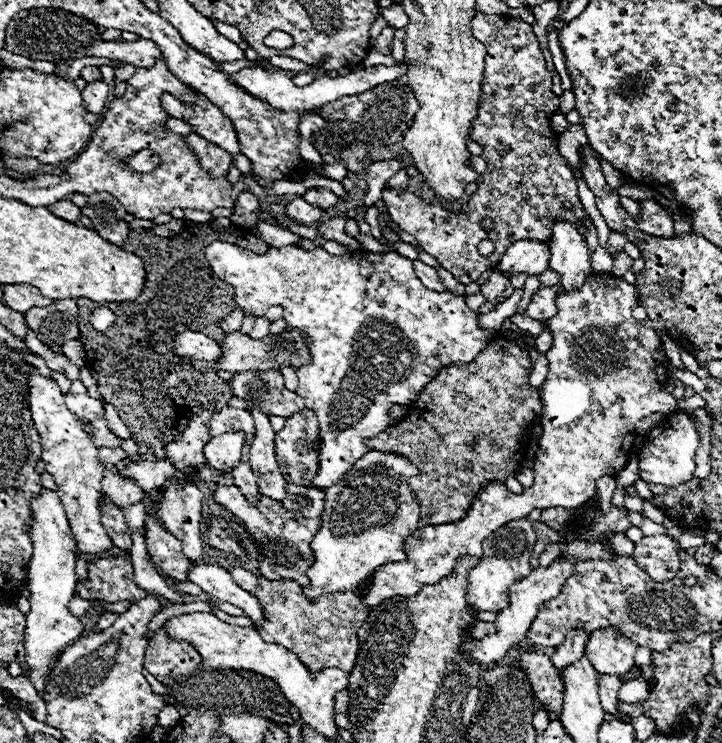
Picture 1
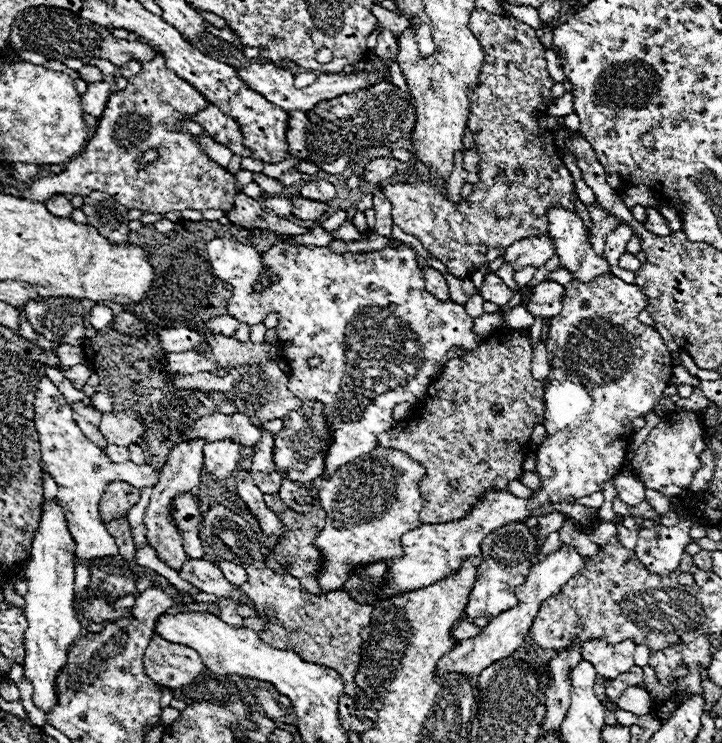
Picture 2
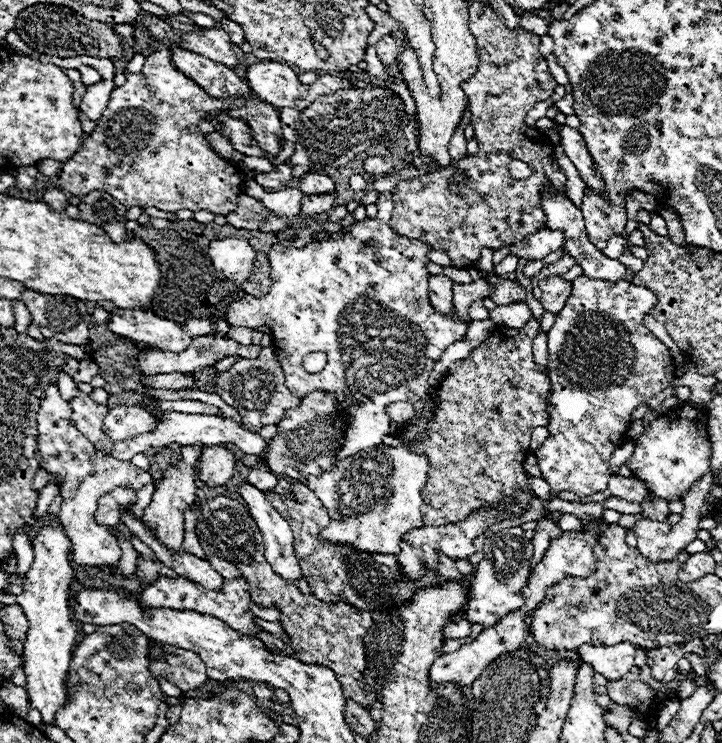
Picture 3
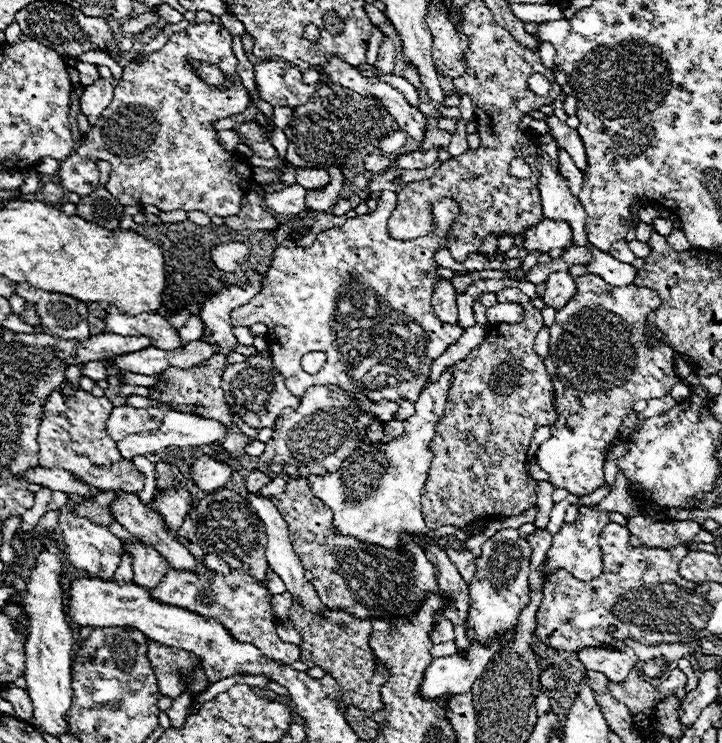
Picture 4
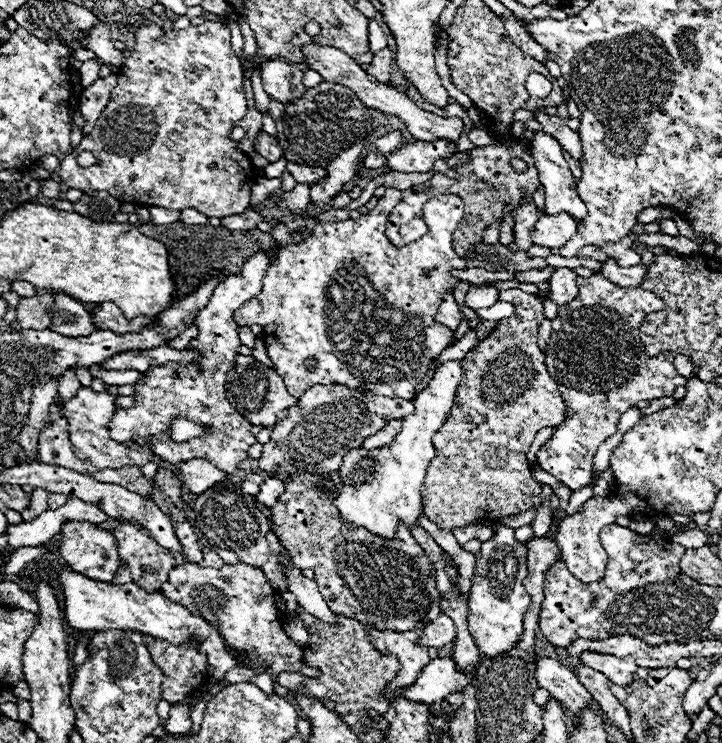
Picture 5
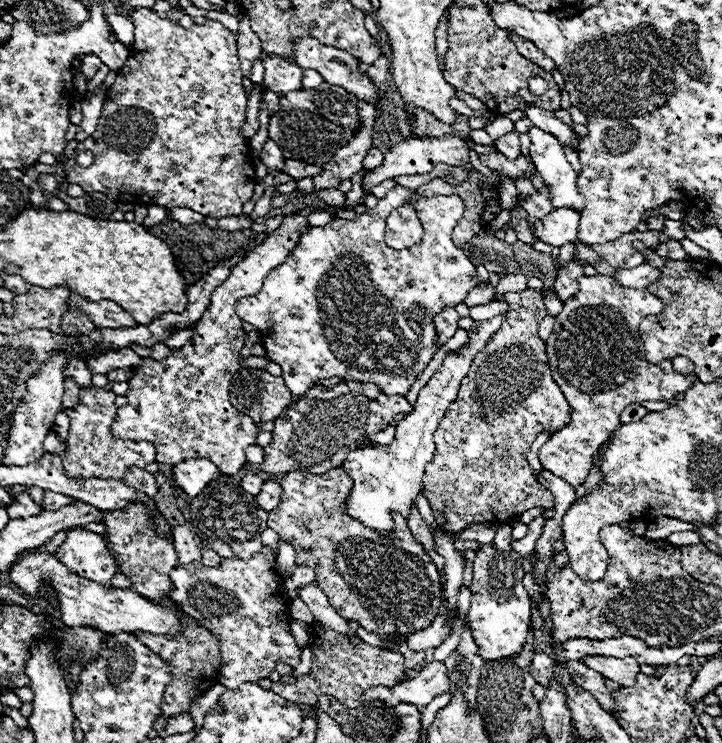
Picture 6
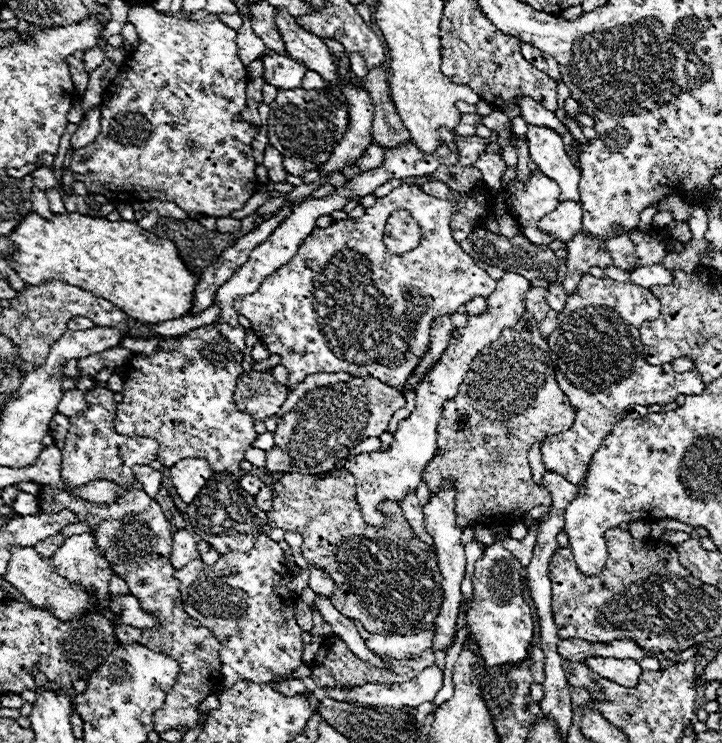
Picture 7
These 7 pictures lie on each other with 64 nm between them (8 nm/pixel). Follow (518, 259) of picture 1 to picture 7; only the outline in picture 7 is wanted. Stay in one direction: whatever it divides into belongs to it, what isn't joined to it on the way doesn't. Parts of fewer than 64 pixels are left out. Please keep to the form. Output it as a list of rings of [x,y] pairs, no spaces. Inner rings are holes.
[[[574,200],[558,204],[554,212],[546,214],[540,220],[540,228],[544,228],[544,232],[548,234],[554,234],[556,240],[572,240],[572,236],[582,230],[582,204]]]

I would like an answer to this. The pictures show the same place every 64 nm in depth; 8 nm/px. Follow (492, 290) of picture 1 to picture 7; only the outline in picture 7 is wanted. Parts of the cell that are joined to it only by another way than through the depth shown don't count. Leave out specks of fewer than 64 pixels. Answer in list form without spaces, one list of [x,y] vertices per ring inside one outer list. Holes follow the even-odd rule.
[[[530,288],[526,292],[524,320],[520,320],[516,328],[502,332],[498,340],[494,340],[488,348],[484,348],[484,352],[480,352],[480,356],[476,356],[476,360],[472,360],[470,370],[460,384],[460,392],[454,396],[454,400],[444,404],[442,418],[438,422],[438,446],[442,452],[427,464],[424,480],[430,486],[430,492],[436,492],[442,478],[456,480],[456,522],[460,528],[472,524],[482,524],[488,528],[510,526],[522,520],[530,508],[552,504],[552,496],[546,492],[546,488],[534,484],[532,480],[528,450],[534,442],[572,428],[576,412],[556,382],[548,342],[540,334],[540,322],[550,310],[546,296],[548,288]]]

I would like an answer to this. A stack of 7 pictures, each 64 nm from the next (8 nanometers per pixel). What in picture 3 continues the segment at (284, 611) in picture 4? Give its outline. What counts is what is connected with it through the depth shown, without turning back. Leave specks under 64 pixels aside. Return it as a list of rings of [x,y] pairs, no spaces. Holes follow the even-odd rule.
[[[250,604],[248,610],[250,610],[256,617],[270,622],[278,621],[281,616],[281,613],[276,606],[271,608],[259,608],[256,604]]]

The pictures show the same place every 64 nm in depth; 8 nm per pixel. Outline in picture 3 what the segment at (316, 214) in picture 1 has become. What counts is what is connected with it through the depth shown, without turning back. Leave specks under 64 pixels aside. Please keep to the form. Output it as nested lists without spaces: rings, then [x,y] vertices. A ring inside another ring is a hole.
[[[336,190],[330,192],[330,194],[322,194],[322,196],[304,194],[302,196],[302,214],[304,216],[314,216],[314,214],[330,212],[332,206],[334,206],[334,200],[336,200]]]

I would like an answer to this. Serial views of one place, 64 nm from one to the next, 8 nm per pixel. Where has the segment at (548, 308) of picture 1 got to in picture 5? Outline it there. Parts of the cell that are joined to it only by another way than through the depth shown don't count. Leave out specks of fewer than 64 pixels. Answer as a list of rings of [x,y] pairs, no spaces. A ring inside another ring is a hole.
[[[558,268],[550,278],[550,290],[548,298],[556,302],[558,306],[568,304],[574,300],[578,288],[576,288],[576,272],[572,268]]]

